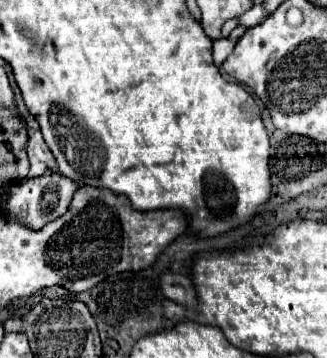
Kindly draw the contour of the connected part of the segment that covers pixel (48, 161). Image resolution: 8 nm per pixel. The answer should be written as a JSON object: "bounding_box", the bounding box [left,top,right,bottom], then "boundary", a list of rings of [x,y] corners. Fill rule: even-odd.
{"bounding_box":[27,131,57,179],"boundary":[[[35,131],[35,133],[29,135],[27,153],[29,153],[29,163],[31,163],[31,169],[29,169],[29,175],[27,175],[29,179],[39,177],[39,175],[45,171],[45,167],[57,171],[55,159],[53,159],[49,147],[45,145],[45,141],[43,141],[43,137],[41,137],[41,131]]]}

